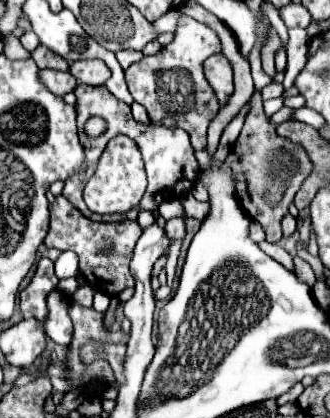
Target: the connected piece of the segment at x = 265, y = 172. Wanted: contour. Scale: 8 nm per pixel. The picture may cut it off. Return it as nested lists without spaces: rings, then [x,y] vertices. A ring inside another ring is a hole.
[[[254,92],[251,96],[251,110],[249,110],[249,116],[245,120],[245,126],[237,138],[237,142],[233,144],[233,150],[227,158],[227,164],[233,168],[233,174],[235,174],[235,188],[237,188],[237,198],[243,206],[243,210],[253,218],[257,220],[265,234],[267,234],[267,242],[279,242],[283,238],[283,232],[281,232],[281,218],[287,214],[287,208],[295,196],[295,192],[299,190],[301,182],[307,178],[313,168],[311,161],[305,150],[298,144],[293,143],[291,140],[287,142],[285,138],[279,138],[275,134],[275,128],[271,126],[269,118],[265,116],[263,112],[263,100],[260,92]],[[282,153],[286,153],[293,157],[298,164],[296,174],[290,178],[288,182],[285,182],[285,188],[283,188],[283,197],[281,202],[277,202],[275,206],[271,206],[267,200],[265,200],[265,194],[267,194],[267,182],[271,182],[271,170],[280,168],[278,164],[278,158]]]

